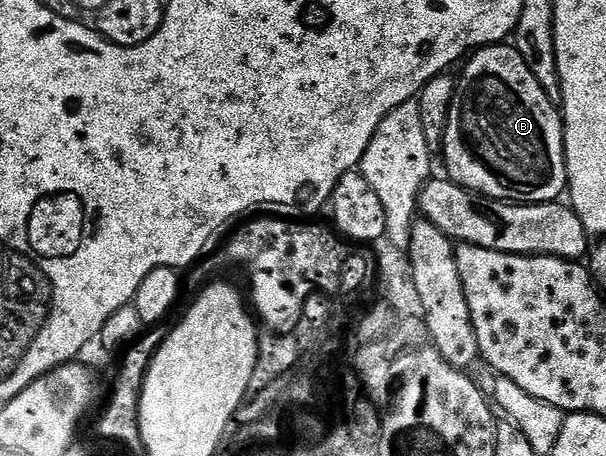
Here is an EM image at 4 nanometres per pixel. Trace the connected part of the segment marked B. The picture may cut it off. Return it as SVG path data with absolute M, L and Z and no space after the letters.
M510 43L489 44L486 48L472 51L462 68L443 131L441 159L447 167L446 179L490 200L510 200L516 204L558 201L567 186L567 163L563 161L563 118L557 104L546 96L524 58Z

